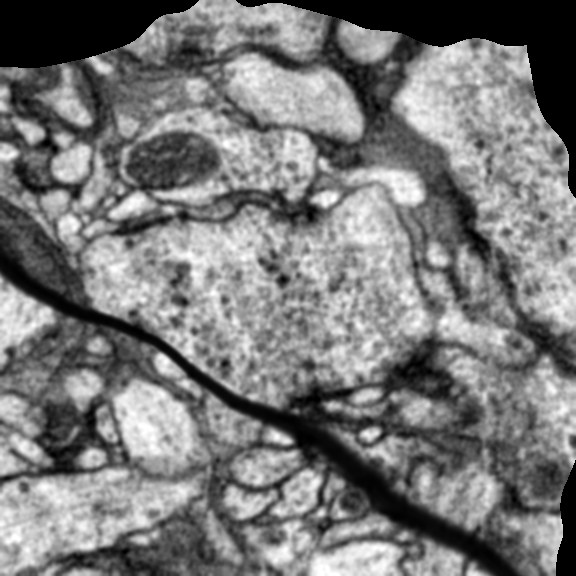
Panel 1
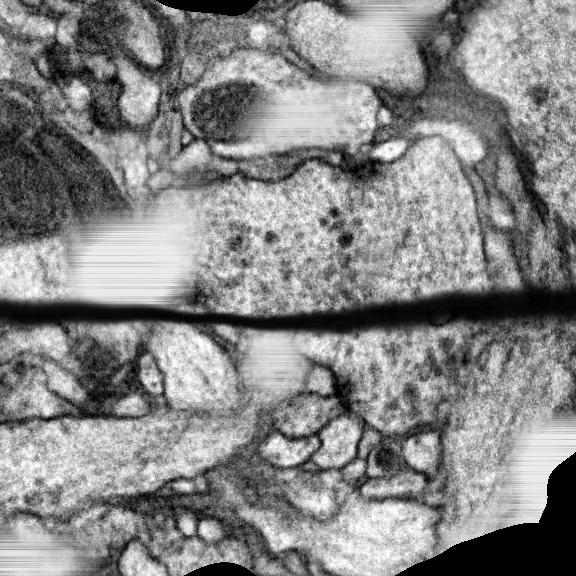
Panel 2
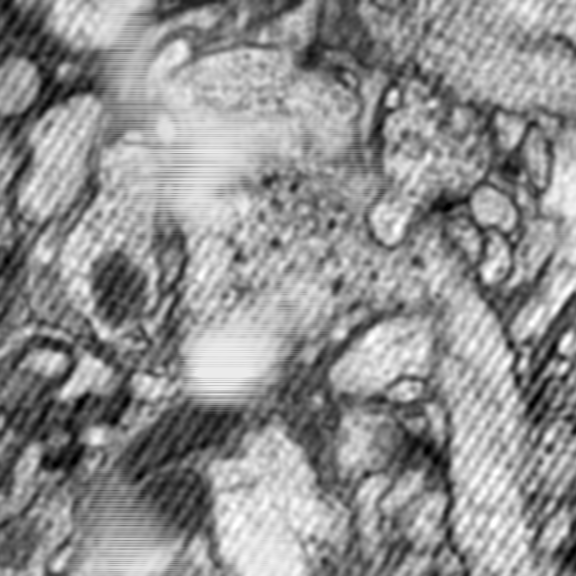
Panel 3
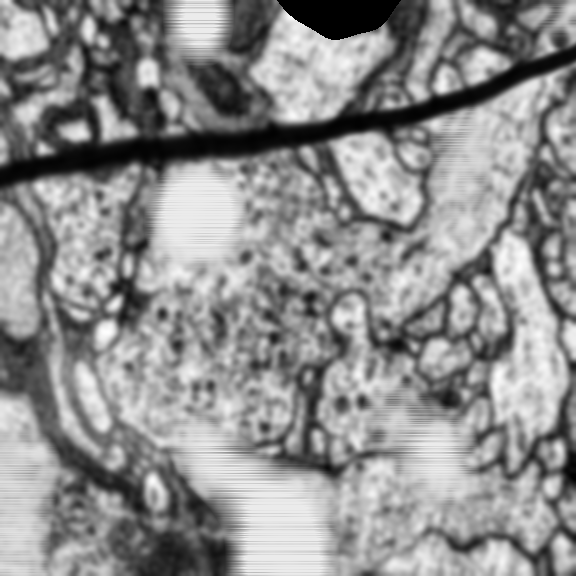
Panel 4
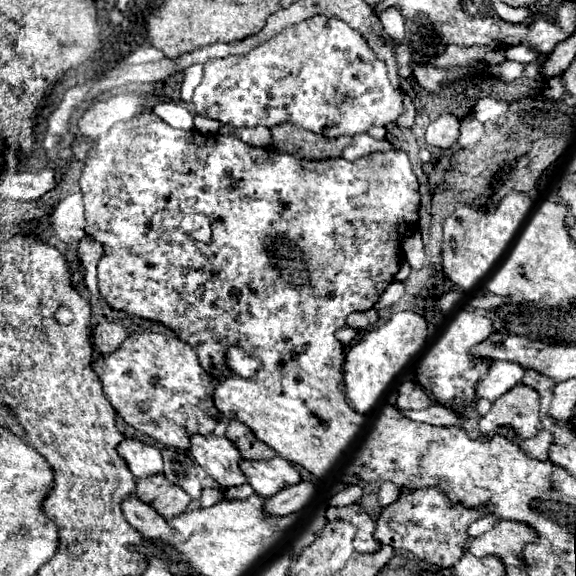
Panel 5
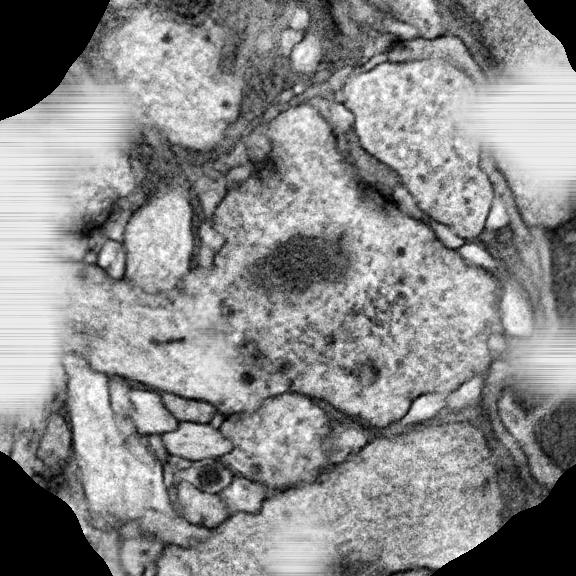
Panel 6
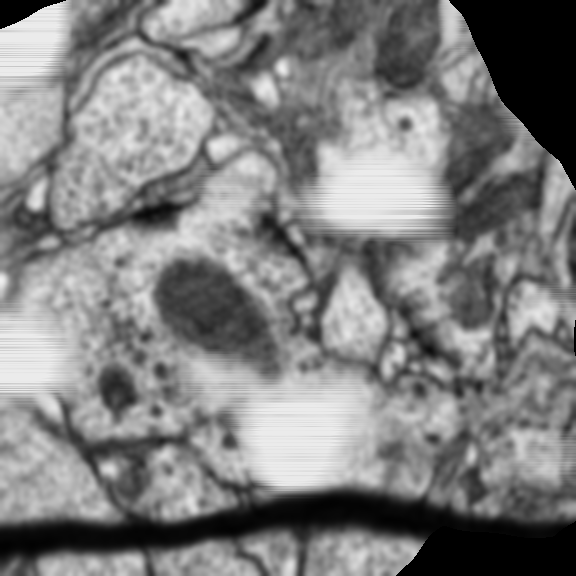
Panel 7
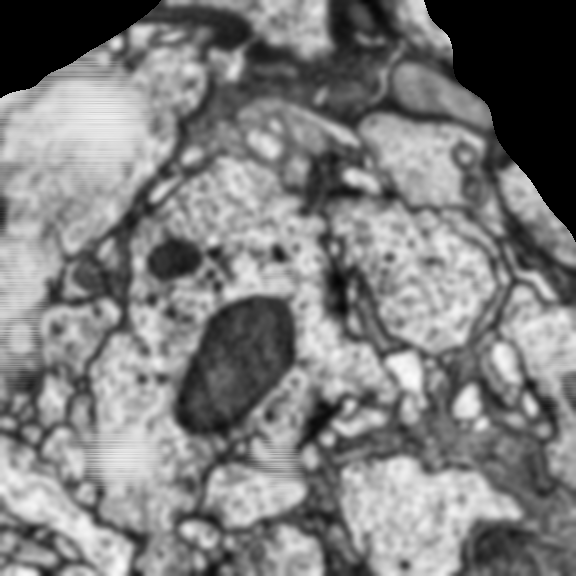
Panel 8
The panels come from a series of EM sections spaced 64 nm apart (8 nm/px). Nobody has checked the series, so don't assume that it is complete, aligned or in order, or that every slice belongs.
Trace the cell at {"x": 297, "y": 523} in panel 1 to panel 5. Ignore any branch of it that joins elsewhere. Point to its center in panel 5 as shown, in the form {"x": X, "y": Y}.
{"x": 284, "y": 503}

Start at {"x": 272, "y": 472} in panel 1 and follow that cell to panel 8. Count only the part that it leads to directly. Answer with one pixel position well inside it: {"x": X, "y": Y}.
{"x": 79, "y": 416}

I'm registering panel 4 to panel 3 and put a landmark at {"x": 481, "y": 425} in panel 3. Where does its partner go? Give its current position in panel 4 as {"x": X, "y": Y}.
{"x": 495, "y": 141}

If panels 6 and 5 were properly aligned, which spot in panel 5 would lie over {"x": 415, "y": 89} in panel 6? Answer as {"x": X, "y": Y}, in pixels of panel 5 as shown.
{"x": 344, "y": 57}

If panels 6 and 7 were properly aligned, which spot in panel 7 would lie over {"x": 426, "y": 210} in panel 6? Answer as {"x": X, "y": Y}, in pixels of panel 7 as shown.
{"x": 108, "y": 214}

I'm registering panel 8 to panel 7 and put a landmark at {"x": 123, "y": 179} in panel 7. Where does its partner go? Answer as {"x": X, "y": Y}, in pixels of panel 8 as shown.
{"x": 373, "y": 266}

